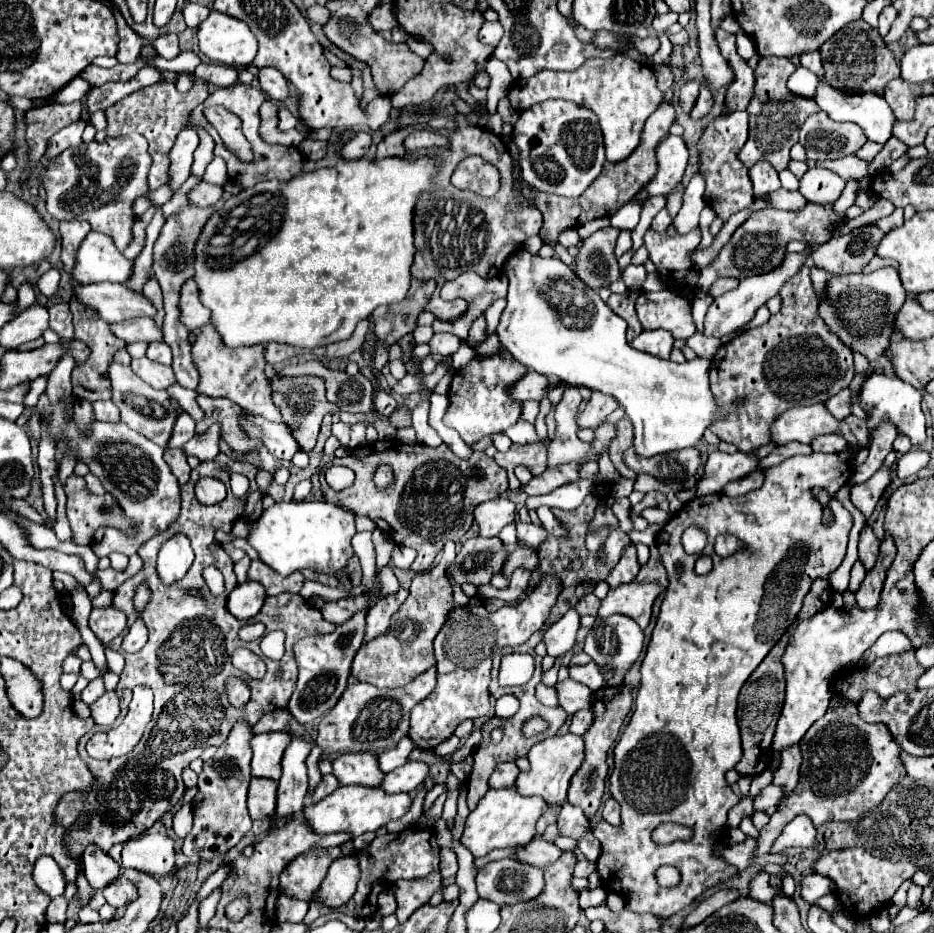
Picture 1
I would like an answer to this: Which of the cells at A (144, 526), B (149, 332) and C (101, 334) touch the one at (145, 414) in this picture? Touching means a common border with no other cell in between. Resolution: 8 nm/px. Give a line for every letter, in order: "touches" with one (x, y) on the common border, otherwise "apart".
A: touches (142, 434)
B: apart
C: touches (109, 379)

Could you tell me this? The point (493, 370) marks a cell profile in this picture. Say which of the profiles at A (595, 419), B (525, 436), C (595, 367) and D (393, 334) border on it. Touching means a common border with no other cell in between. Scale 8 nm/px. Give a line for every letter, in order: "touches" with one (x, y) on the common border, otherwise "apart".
A: apart
B: touches (511, 425)
C: touches (515, 359)
D: apart

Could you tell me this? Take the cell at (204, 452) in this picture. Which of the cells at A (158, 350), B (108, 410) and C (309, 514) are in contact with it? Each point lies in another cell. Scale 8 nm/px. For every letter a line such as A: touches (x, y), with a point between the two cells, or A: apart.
A: apart
B: apart
C: apart

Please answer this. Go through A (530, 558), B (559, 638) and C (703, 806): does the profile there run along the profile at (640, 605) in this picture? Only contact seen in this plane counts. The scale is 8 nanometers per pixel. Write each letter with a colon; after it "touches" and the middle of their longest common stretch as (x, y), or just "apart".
A: apart
B: apart
C: touches (663, 566)

